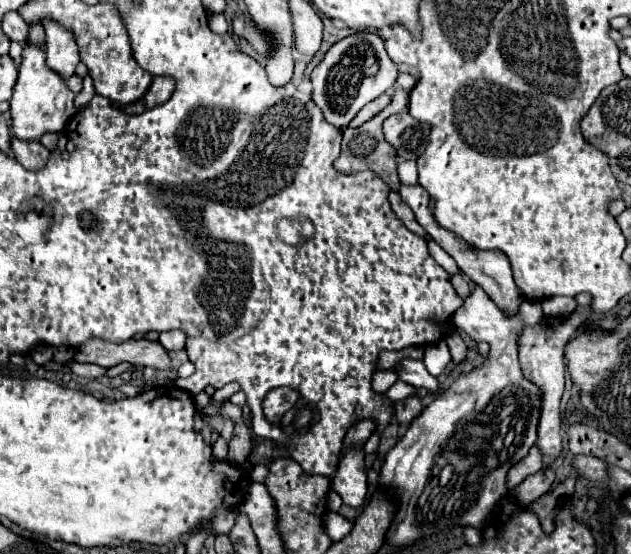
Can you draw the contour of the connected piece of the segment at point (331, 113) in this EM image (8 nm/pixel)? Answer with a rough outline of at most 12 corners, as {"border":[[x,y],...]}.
{"border":[[357,32],[313,68],[313,100],[343,130],[393,88],[385,42]]}

